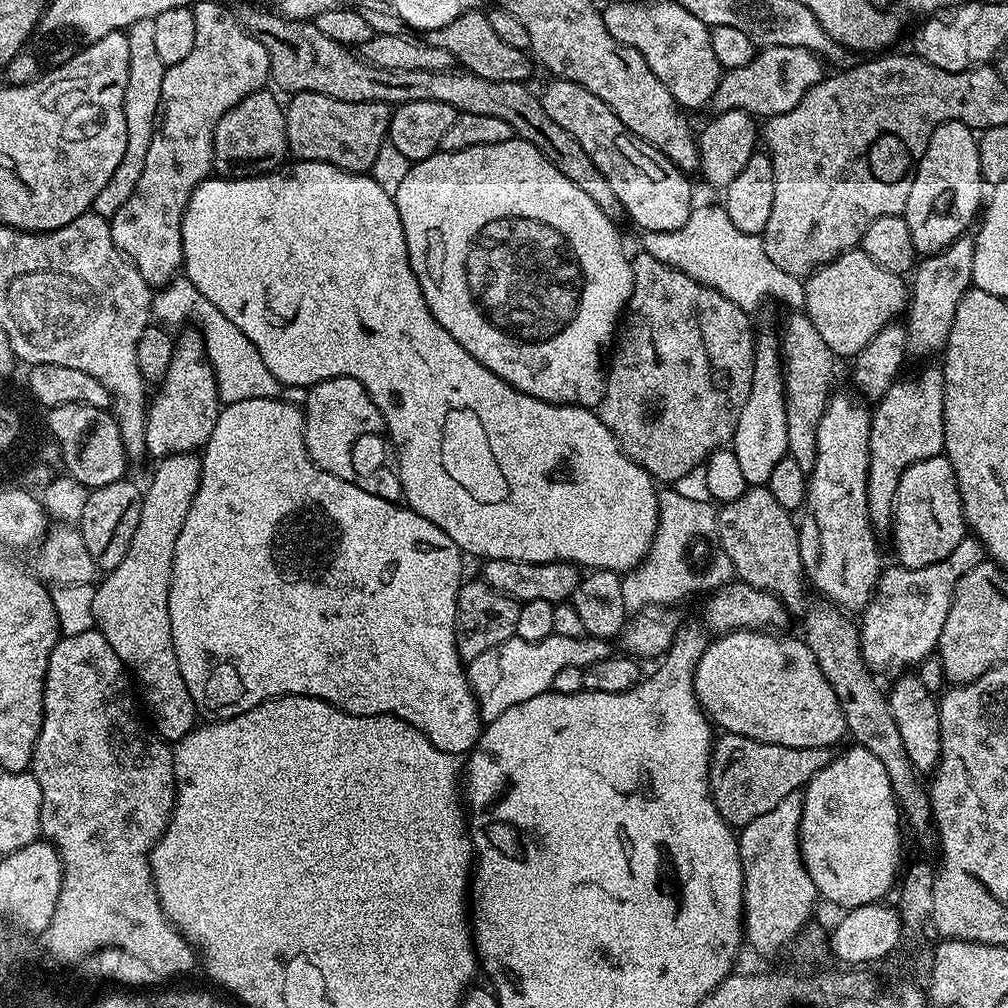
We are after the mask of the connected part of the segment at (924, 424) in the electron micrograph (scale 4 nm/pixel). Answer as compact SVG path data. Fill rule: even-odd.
M924 368L913 376L896 379L880 400L875 401L870 415L870 470L868 471L868 516L877 533L884 534L892 526L892 510L896 506L898 482L914 462L941 455L944 450L944 369Z

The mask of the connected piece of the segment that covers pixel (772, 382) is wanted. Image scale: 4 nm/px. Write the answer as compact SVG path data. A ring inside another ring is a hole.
M775 333L760 334L756 341L754 378L750 395L742 406L738 426L732 439L732 451L747 485L767 485L774 467L788 453L789 436L786 434L786 406L782 349Z

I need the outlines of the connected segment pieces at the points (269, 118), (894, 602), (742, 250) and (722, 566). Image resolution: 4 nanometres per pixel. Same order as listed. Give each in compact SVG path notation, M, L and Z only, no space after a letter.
M261 90L242 98L238 106L222 114L214 130L212 143L215 175L229 180L245 180L251 176L264 176L268 172L277 171L290 156L284 109L285 105L279 104L268 90Z
M968 534L954 550L950 550L948 557L934 566L925 568L893 568L885 567L880 573L880 580L876 583L876 590L872 594L872 601L863 609L858 620L860 633L860 653L864 655L864 663L873 673L892 672L900 674L905 670L912 670L925 659L937 651L942 634L942 625L946 622L946 614L950 614L950 602L954 598L954 590L962 578L974 570L974 566L981 564L986 558L983 544L975 536Z
M697 205L678 230L647 232L642 238L641 249L652 258L718 290L749 314L768 296L796 302L802 302L805 298L803 281L779 269L767 257L763 237L738 230L721 205Z
M674 488L661 489L659 498L659 526L652 540L651 549L643 562L622 578L622 600L628 611L636 612L654 604L672 604L698 590L710 592L715 587L731 583L735 572L728 555L718 552L703 577L695 576L688 564L688 546L700 536L713 535L718 519L711 501L700 501L682 496Z

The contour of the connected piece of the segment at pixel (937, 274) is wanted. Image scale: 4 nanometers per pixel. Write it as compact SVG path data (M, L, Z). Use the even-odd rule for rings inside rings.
M965 234L942 251L923 257L917 263L911 277L913 280L910 280L910 299L906 309L908 351L913 357L943 353L944 345L950 338L950 326L954 326L958 302L962 302L969 288L973 287L975 245L975 239Z

